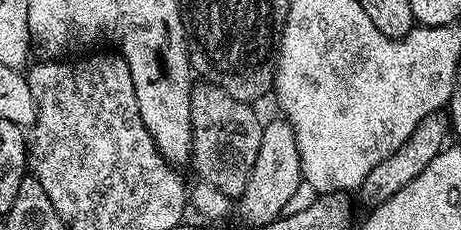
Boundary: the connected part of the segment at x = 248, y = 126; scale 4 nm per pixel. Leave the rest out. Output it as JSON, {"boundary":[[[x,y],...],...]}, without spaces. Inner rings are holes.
{"boundary":[[[206,81],[196,82],[191,88],[190,166],[195,166],[202,182],[232,197],[242,195],[245,185],[249,185],[249,177],[261,149],[265,123],[259,120],[255,109],[252,104],[237,101],[237,97],[229,97],[225,89]]]}

